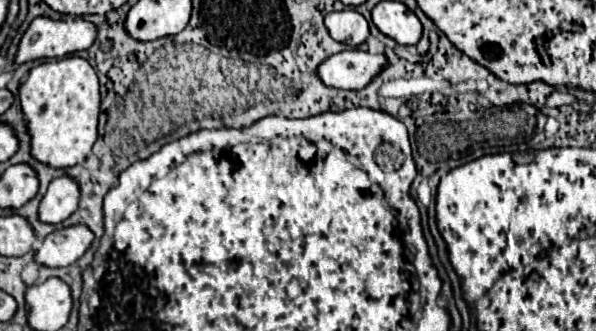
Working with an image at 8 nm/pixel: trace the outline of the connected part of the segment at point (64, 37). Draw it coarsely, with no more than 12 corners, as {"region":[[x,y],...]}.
{"region":[[40,16],[24,32],[16,64],[88,50],[96,26]]}

